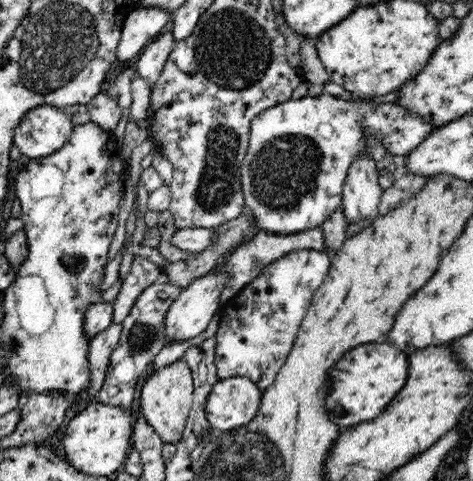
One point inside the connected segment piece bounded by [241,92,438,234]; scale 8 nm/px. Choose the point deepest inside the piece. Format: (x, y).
(299, 153)

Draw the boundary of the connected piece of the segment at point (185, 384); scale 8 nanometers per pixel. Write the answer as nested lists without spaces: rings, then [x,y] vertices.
[[[184,360],[162,368],[156,373],[151,372],[150,376],[142,381],[135,407],[138,407],[145,422],[158,433],[162,444],[176,444],[182,440],[193,404],[193,391],[192,372]]]

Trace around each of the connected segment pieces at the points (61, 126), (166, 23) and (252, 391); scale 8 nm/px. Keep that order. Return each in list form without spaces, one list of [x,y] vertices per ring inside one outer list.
[[[38,106],[26,112],[22,124],[15,128],[13,145],[31,159],[52,155],[66,145],[74,127],[63,109]]]
[[[140,7],[124,19],[117,46],[120,61],[136,59],[139,54],[170,27],[173,12],[158,7]]]
[[[248,378],[220,380],[206,399],[208,423],[218,431],[230,431],[249,424],[258,415],[262,394]]]

